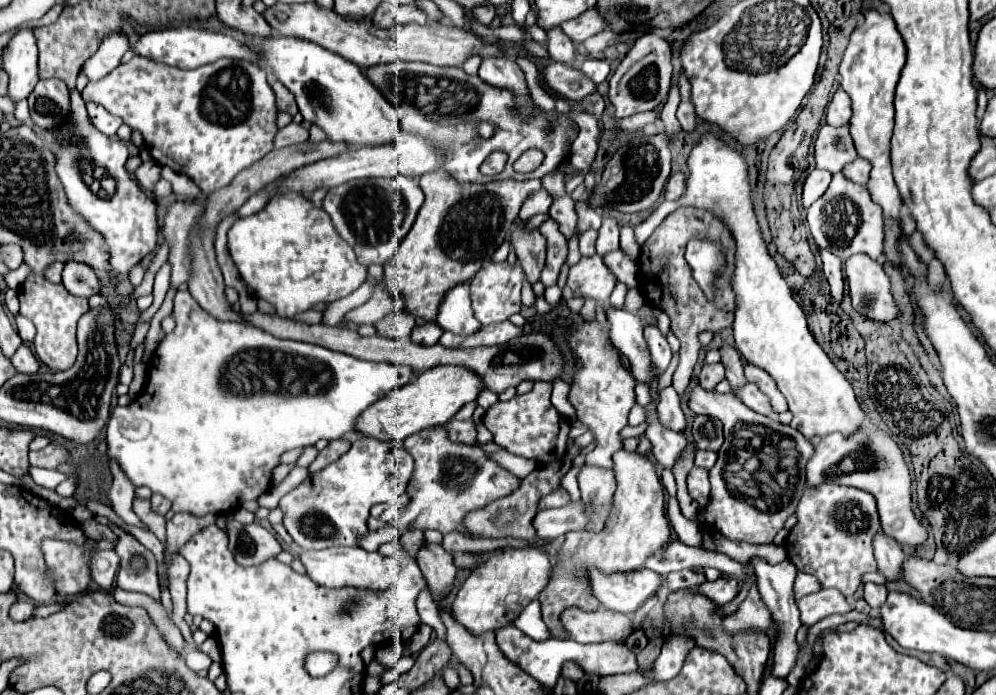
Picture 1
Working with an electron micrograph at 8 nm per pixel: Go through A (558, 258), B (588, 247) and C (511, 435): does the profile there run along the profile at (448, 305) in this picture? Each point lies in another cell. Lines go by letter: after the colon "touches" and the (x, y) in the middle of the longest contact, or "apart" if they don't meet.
A: apart
B: apart
C: apart

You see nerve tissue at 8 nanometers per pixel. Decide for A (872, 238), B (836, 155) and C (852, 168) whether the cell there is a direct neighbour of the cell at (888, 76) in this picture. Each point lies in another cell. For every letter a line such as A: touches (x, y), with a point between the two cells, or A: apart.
A: touches (874, 201)
B: touches (852, 140)
C: touches (870, 168)

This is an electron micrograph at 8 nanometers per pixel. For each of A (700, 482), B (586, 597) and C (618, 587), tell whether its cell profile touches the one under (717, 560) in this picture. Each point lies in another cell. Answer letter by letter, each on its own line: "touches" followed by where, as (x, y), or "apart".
A: apart
B: touches (656, 553)
C: touches (654, 571)

